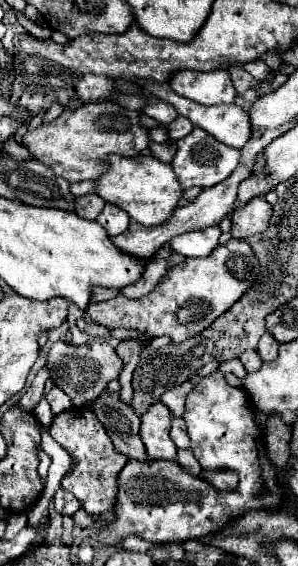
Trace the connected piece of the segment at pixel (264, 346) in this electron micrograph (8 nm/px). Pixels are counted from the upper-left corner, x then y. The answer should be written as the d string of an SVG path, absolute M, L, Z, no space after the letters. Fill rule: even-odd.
M265 333L261 339L259 339L259 347L257 347L257 353L263 361L273 361L277 357L277 349L279 349L279 343L271 337L271 333Z

